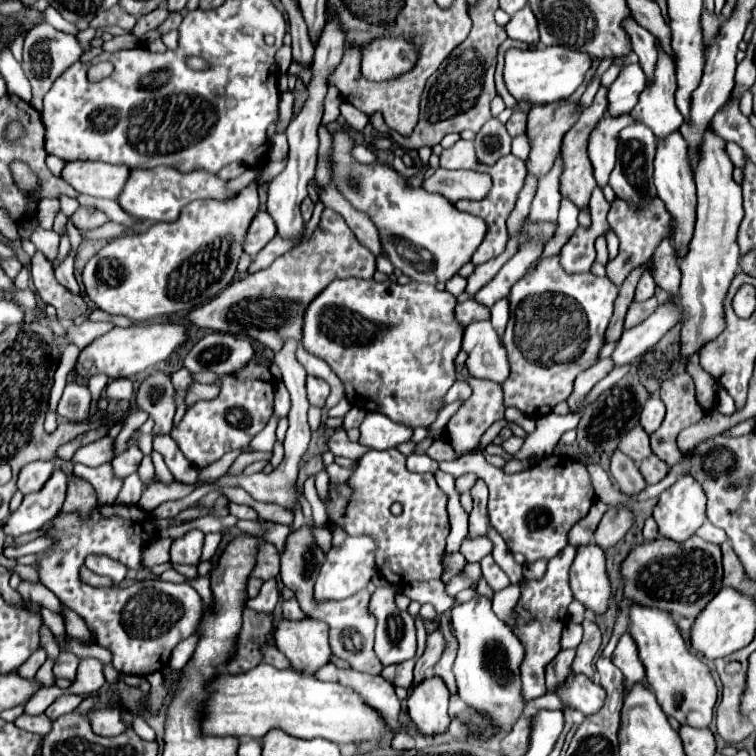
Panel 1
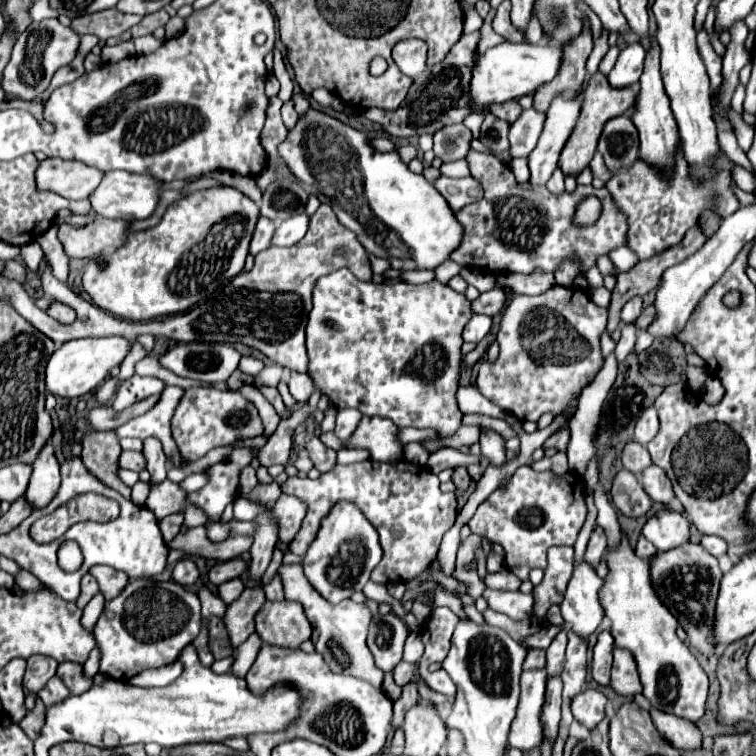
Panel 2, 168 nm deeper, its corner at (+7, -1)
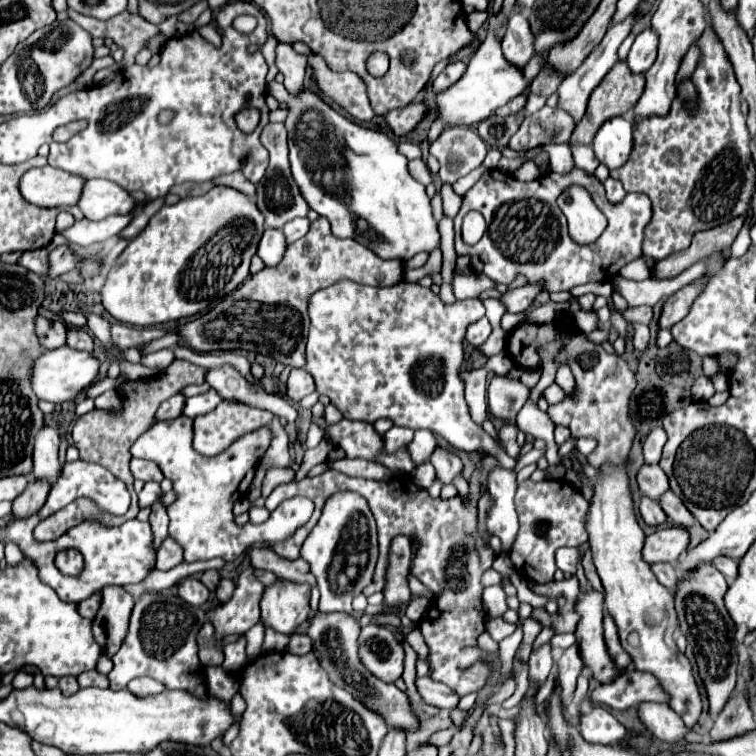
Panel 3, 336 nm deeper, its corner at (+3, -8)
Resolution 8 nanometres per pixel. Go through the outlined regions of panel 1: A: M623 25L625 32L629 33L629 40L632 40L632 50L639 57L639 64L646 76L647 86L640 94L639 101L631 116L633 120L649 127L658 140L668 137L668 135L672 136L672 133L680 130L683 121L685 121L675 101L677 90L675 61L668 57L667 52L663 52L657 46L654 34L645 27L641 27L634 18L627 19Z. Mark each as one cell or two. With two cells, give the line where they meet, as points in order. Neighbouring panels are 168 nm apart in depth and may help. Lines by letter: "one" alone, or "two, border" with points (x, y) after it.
A: two, border (660, 49), (654, 68), (649, 86)

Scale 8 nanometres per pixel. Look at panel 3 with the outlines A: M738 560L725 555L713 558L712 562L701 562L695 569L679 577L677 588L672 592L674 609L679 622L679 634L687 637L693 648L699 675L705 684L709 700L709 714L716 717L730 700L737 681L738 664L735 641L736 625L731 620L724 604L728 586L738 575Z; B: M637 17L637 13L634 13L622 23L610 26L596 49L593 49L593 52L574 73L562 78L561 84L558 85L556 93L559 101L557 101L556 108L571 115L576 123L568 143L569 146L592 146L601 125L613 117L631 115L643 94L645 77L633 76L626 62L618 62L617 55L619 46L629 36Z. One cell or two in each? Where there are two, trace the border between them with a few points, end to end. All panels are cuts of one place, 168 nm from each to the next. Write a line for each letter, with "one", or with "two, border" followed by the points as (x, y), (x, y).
A: two, border (712, 562), (721, 573), (729, 584)
B: two, border (618, 62), (590, 93), (586, 104), (586, 111), (576, 124)

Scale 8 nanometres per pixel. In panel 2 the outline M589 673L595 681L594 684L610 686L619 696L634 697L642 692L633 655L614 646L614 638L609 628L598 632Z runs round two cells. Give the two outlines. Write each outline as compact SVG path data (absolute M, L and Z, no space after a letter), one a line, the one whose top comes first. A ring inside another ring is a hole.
M609 628L598 632L597 643L593 648L593 661L590 664L589 673L592 675L594 684L609 687L613 663L614 638Z
M615 647L609 686L619 696L634 697L642 692L642 684L633 655Z

